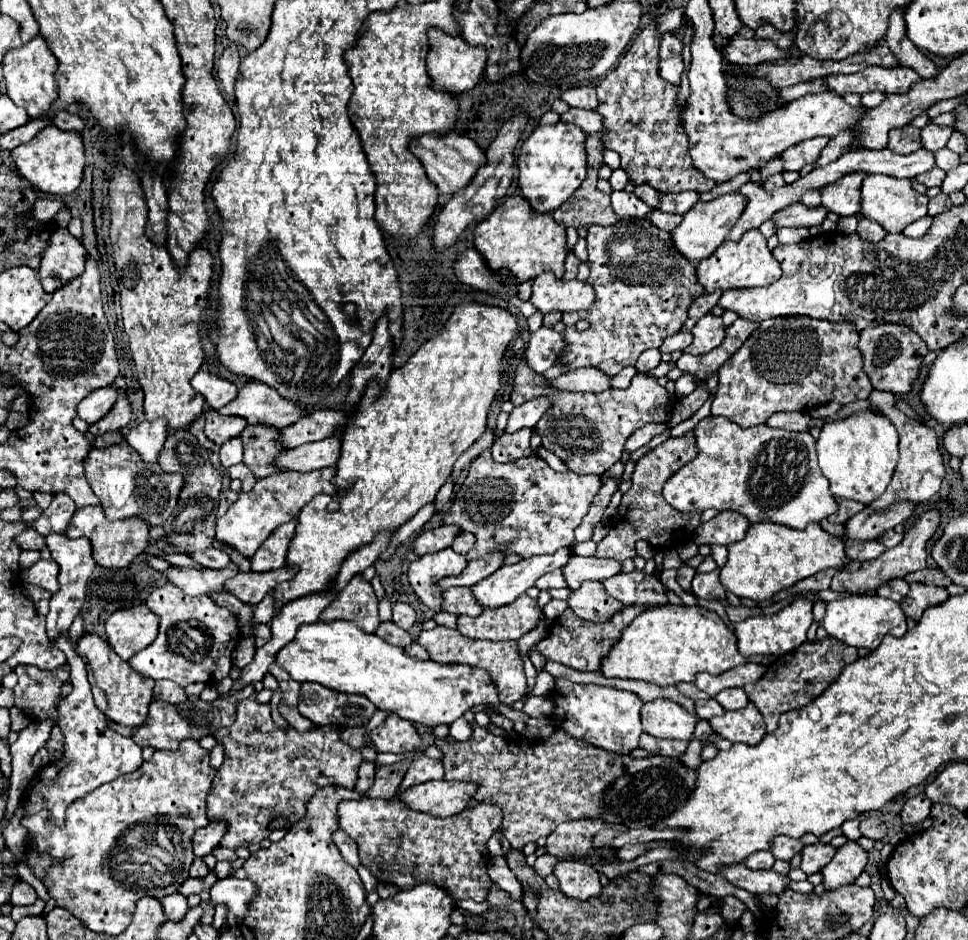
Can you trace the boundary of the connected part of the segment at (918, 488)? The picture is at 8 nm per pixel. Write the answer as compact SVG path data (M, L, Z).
M873 390L869 394L869 404L871 406L879 406L883 410L883 414L891 420L891 424L897 428L899 434L899 464L895 468L893 480L887 486L887 490L883 492L883 496L879 500L875 500L871 504L871 508L875 510L883 510L889 504L897 502L897 500L911 500L915 504L919 502L927 502L931 496L935 496L941 488L943 476L945 476L945 466L943 466L943 456L939 452L939 438L935 434L933 428L911 420L909 416L905 416L901 410L895 408L895 396L889 392L879 392Z

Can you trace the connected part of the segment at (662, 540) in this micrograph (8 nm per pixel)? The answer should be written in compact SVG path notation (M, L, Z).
M691 430L689 434L689 444L687 444L687 436L679 436L679 438L669 438L663 444L659 444L655 450L651 450L649 454L645 454L643 458L637 460L635 472L633 472L633 486L629 492L623 494L623 500L617 508L617 516L613 518L611 526L609 526L609 534L597 542L597 558L613 558L613 560L627 560L627 558L635 558L635 542L637 540L645 540L649 542L653 548L675 548L687 540L693 538L695 530L701 524L701 512L691 512L691 514L679 514L679 510L671 508L661 490L667 482L667 478L671 474L675 474L675 470L683 468L683 464L691 462L691 458L695 458L697 454L697 446L695 446L695 434Z

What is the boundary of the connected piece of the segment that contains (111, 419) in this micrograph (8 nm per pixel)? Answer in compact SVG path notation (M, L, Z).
M119 392L119 398L117 398L117 404L113 406L113 410L107 414L107 418L101 418L99 422L91 424L89 426L89 432L93 436L101 436L105 432L115 432L115 430L121 430L129 424L131 420L131 406L129 406L129 400L125 396L125 392Z

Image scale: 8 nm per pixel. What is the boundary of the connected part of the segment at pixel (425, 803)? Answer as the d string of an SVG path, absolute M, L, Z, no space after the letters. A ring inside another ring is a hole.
M431 780L419 786L411 786L411 790L401 792L401 800L407 808L445 818L459 814L467 808L469 800L475 794L475 786L471 782L445 782L445 780Z

